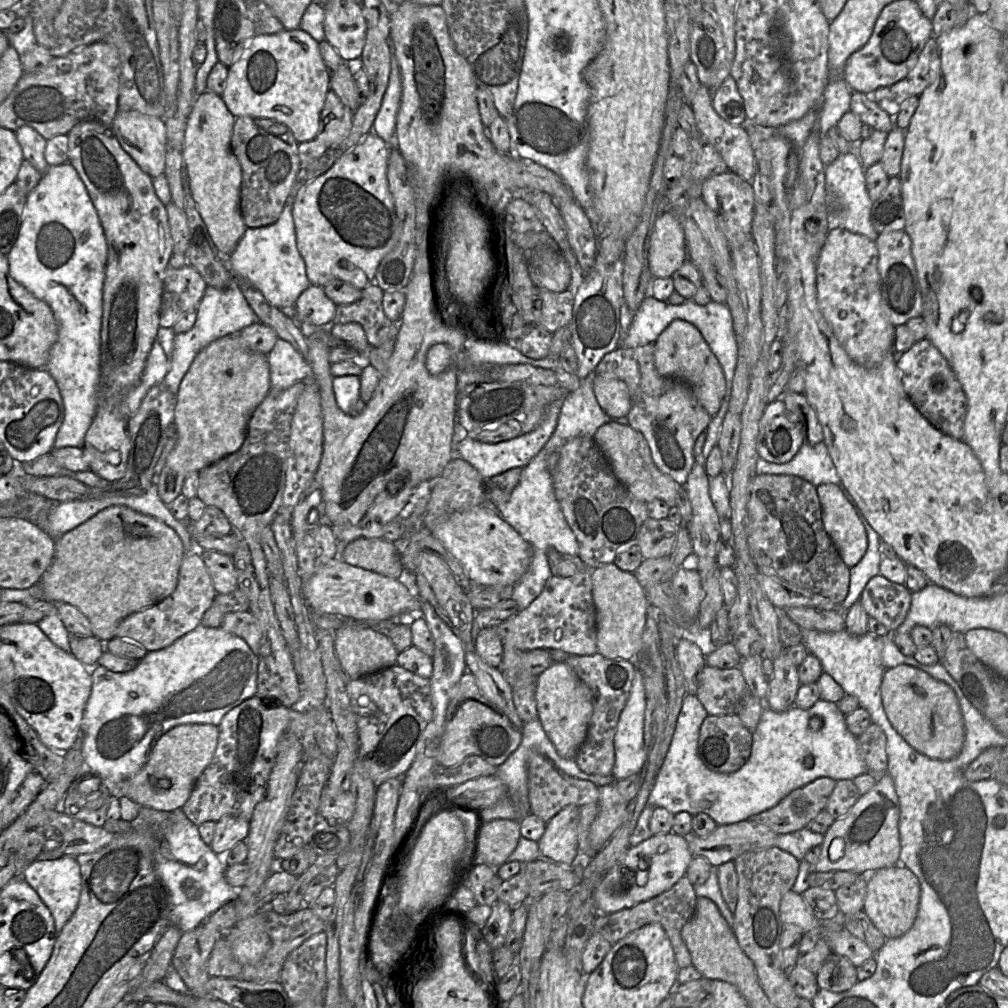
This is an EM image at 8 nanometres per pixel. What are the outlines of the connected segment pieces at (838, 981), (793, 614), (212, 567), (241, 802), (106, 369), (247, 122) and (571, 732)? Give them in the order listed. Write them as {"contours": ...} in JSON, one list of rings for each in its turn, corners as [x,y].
{"contours":[[[[832,953],[815,975],[818,987],[834,993],[851,989],[857,982],[857,967],[846,957]]],[[[801,606],[801,607],[792,607],[792,608],[786,608],[784,610],[779,611],[785,611],[785,613],[788,614],[788,616],[797,623],[801,629],[813,629],[813,630],[819,630],[819,631],[825,631],[825,632],[837,632],[845,629],[845,612],[839,611],[839,610],[825,610],[815,607],[807,607],[807,606]]],[[[201,551],[217,594],[229,594],[238,589],[238,577],[231,555],[215,551]]],[[[256,695],[246,699],[222,718],[215,753],[181,808],[183,813],[196,826],[206,821],[217,822],[224,816],[250,821],[256,805],[266,794],[281,735],[291,731],[305,743],[311,740],[311,727],[330,719],[326,707],[293,709],[274,701],[264,701]]],[[[83,121],[75,125],[68,135],[68,162],[76,169],[96,208],[108,247],[103,286],[103,315],[101,326],[101,353],[96,412],[86,432],[82,447],[89,470],[105,482],[121,479],[126,472],[130,452],[128,419],[121,412],[121,403],[128,392],[140,381],[147,357],[160,327],[160,308],[163,278],[174,253],[166,206],[156,195],[153,178],[145,173],[121,147],[112,126],[99,121]]],[[[251,116],[236,118],[231,149],[242,170],[240,208],[247,227],[266,227],[281,216],[300,170],[298,145],[290,129],[282,123]]],[[[555,662],[535,677],[535,698],[542,727],[558,754],[573,759],[585,739],[593,713],[591,690],[566,662]]]]}

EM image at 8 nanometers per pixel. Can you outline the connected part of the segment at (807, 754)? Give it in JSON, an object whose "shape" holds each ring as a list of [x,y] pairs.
{"shape":[[[686,694],[672,742],[649,796],[648,804],[651,806],[665,808],[674,815],[679,812],[687,812],[692,816],[705,813],[718,825],[734,824],[773,808],[793,790],[820,777],[829,777],[836,781],[853,780],[867,772],[859,754],[857,737],[846,726],[846,715],[839,710],[836,703],[822,698],[807,710],[794,706],[787,711],[777,712],[766,706],[756,729],[752,732],[750,758],[742,768],[732,774],[709,770],[698,755],[699,732],[707,716],[708,713],[698,698]]]}

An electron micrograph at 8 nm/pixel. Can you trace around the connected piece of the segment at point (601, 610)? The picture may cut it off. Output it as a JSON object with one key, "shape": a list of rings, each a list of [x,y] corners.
{"shape":[[[613,562],[593,569],[592,596],[596,612],[597,653],[609,659],[629,661],[641,647],[648,607],[647,594],[631,572],[619,569]]]}

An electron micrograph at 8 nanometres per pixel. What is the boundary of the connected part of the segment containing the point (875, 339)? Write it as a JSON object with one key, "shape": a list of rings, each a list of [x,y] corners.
{"shape":[[[831,228],[816,264],[819,309],[850,359],[865,368],[879,365],[894,351],[896,327],[882,308],[878,260],[876,243],[867,236]]]}

